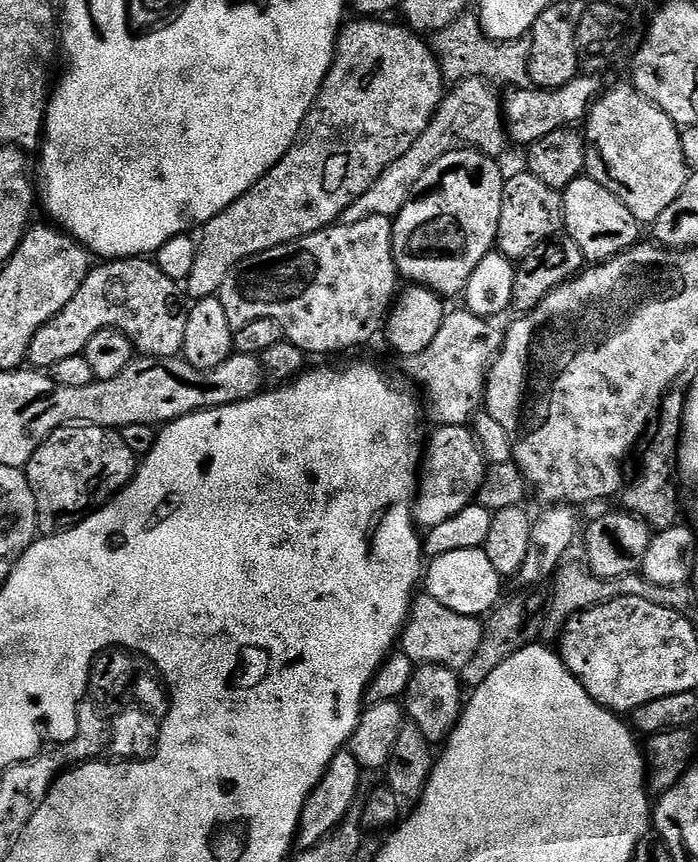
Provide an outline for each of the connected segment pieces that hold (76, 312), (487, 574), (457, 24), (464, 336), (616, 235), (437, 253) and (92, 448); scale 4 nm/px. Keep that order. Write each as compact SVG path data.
M112 258L100 262L82 282L78 294L30 342L27 363L36 370L51 370L62 358L81 355L101 328L114 328L130 338L133 349L146 356L175 356L184 347L188 308L177 281L166 278L148 258Z
M466 547L462 550L447 551L446 554L433 557L429 563L431 564L429 568L427 565L424 574L424 583L426 582L428 586L427 593L446 606L447 609L478 618L487 615L499 603L502 596L500 590L504 582L494 566L491 565L490 558L487 557L483 548Z
M471 14L459 16L450 26L435 33L434 51L440 61L440 73L448 82L481 79L489 82L505 80L508 86L524 86L528 78L529 45L523 39L505 42L492 40L484 33L481 21Z
M461 310L461 312L452 312L449 311L447 315L445 315L444 321L441 324L441 329L438 330L438 334L435 335L434 340L430 343L430 346L426 347L426 350L422 350L417 356L407 357L403 361L404 368L409 372L410 375L416 376L416 380L420 384L424 384L424 396L422 392L422 400L426 405L426 412L432 415L433 425L439 426L442 424L462 424L467 425L469 421L471 421L472 417L476 415L477 412L481 411L482 405L484 403L484 382L488 374L489 367L493 360L496 358L496 353L500 351L501 345L504 344L504 334L506 331L505 325L497 322L495 319L479 316L478 314L474 314L473 312L467 310Z
M581 174L576 180L570 182L570 186L564 188L562 228L567 236L574 238L574 242L578 242L585 261L599 262L637 243L641 239L642 224L628 209L628 203L624 201L623 195L613 191L603 179L595 180L594 177L588 175Z
M461 146L453 148L450 152L444 152L442 158L438 158L433 162L422 174L422 178L418 178L416 190L413 192L412 197L406 202L406 206L402 206L400 213L392 220L392 253L394 254L397 273L403 279L405 276L405 281L411 282L413 285L429 288L443 298L449 298L449 296L459 297L463 293L464 287L468 285L470 274L475 270L478 261L496 248L498 218L502 218L502 194L504 193L504 181L506 179L505 173L500 173L500 168L496 164L499 163L493 157L481 152L479 148Z
M77 422L54 430L44 439L42 446L38 446L34 458L30 458L30 462L26 465L26 475L36 503L37 525L48 534L71 528L77 520L87 516L89 512L124 488L135 476L137 467L137 453L132 452L130 446L126 446L126 442L115 428Z

